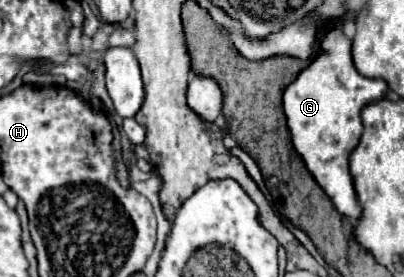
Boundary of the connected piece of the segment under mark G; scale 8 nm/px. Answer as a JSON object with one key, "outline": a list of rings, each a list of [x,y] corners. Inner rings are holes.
{"outline":[[[329,28],[323,32],[319,54],[283,92],[285,116],[295,150],[301,154],[307,170],[331,198],[339,214],[351,218],[353,222],[361,220],[363,208],[357,200],[349,172],[349,154],[357,148],[363,134],[361,108],[383,98],[385,92],[387,82],[365,78],[357,72],[351,60],[351,40],[341,28]]]}

